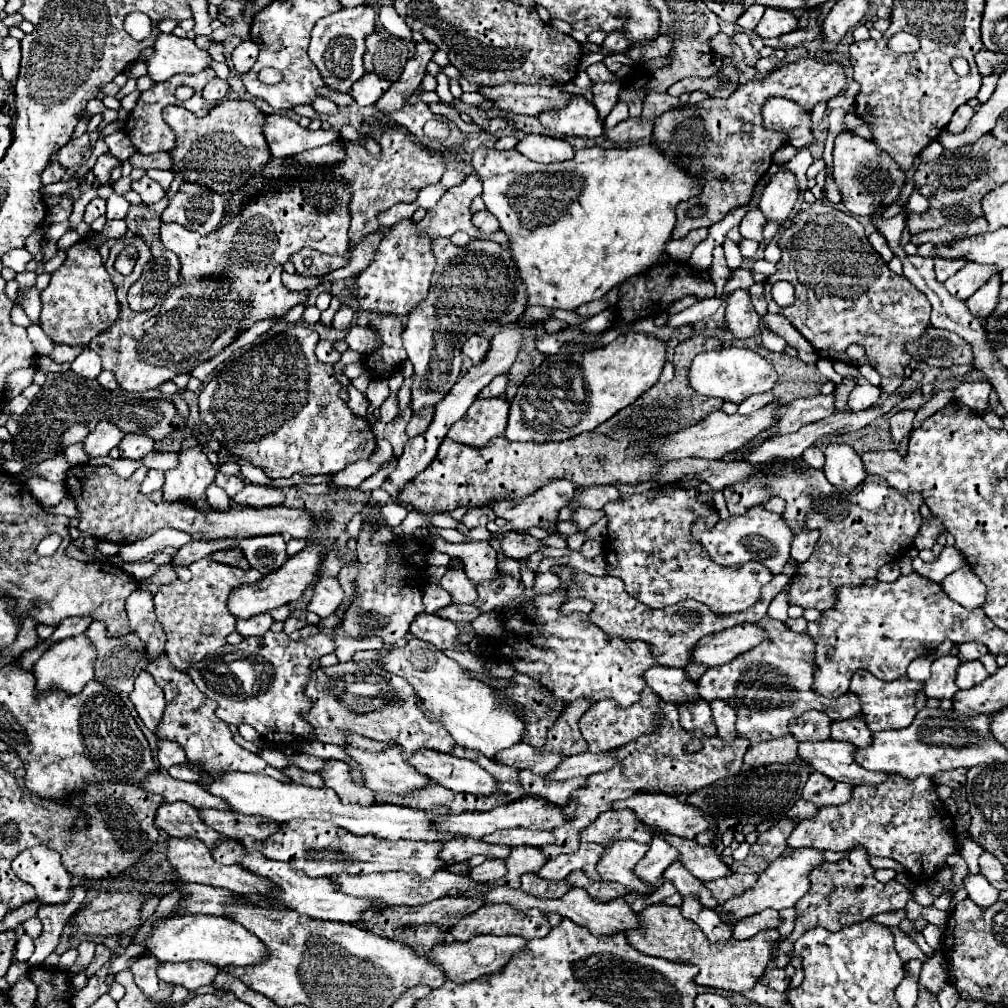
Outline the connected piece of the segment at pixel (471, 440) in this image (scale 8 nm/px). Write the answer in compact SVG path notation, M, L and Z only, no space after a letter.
M505 398L475 400L467 414L449 428L447 438L467 444L471 448L485 448L489 440L505 432L507 416L509 402Z

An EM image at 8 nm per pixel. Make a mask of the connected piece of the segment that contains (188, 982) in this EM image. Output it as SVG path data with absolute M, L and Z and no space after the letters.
M163 962L161 968L157 970L157 976L169 984L181 984L187 990L195 992L201 986L213 984L215 976L221 970L215 964L209 962Z

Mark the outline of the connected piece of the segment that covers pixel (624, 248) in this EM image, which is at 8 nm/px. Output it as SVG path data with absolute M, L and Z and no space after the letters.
M653 144L631 148L585 148L573 160L539 164L517 150L477 148L473 166L483 180L485 208L499 220L509 238L509 250L527 288L527 304L575 310L585 302L603 298L613 286L641 274L665 254L665 244L675 228L675 206L699 192L699 184L669 164Z

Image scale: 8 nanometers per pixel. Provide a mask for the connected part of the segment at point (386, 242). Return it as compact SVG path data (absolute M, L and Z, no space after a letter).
M413 218L401 220L391 228L383 228L379 248L371 264L355 278L355 296L365 312L379 316L399 316L407 318L413 308L417 308L429 294L431 276L435 270L433 240L419 232Z

